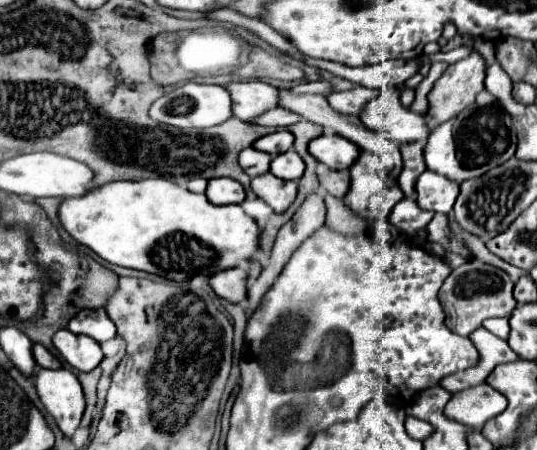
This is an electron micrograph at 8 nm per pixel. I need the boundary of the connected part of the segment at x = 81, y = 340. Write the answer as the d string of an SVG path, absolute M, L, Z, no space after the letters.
M62 329L52 339L58 353L78 371L92 371L102 361L102 349L96 341L86 335L74 335L68 329Z

